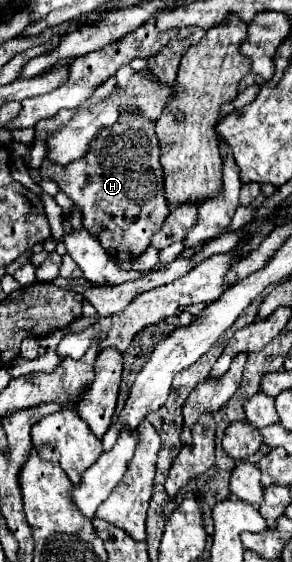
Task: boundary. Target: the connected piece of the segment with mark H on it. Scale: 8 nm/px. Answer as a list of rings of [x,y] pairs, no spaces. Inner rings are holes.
[[[128,116],[128,120],[120,120],[120,124],[112,128],[104,128],[84,160],[78,160],[68,168],[56,168],[56,164],[44,162],[40,174],[42,178],[58,182],[60,190],[74,204],[80,204],[84,228],[98,238],[100,246],[114,260],[130,262],[150,246],[150,238],[162,228],[170,214],[164,200],[158,156],[160,148],[154,124]]]

